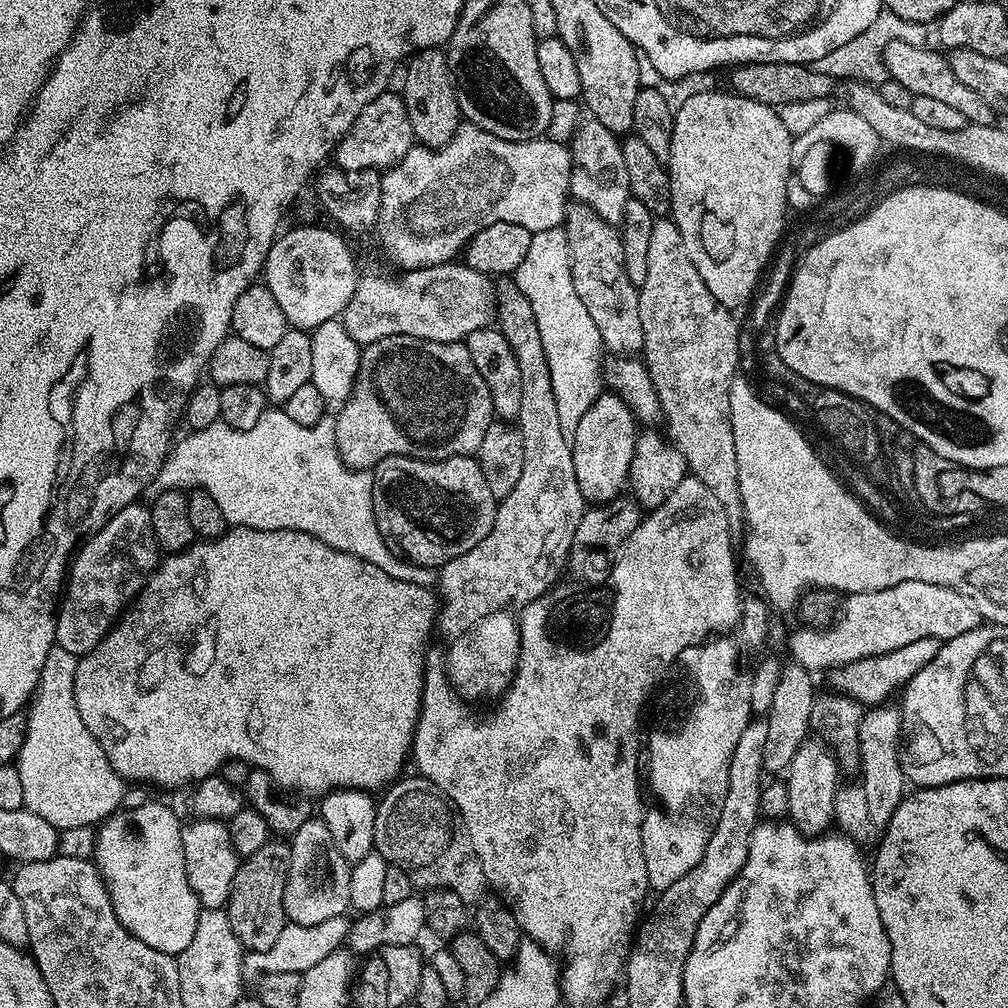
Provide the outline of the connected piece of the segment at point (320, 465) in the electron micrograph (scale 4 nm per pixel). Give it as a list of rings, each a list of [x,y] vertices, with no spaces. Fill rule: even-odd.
[[[269,407],[250,430],[234,430],[223,420],[215,420],[200,432],[189,431],[185,440],[173,443],[158,474],[148,483],[147,495],[156,497],[163,492],[199,490],[210,494],[218,502],[218,510],[229,525],[258,530],[294,530],[305,532],[346,554],[354,554],[398,578],[402,582],[414,582],[425,586],[437,583],[438,572],[423,568],[401,558],[390,547],[378,530],[372,501],[372,472],[349,468],[338,454],[336,425],[331,419],[319,420],[314,426],[298,426],[279,407]]]

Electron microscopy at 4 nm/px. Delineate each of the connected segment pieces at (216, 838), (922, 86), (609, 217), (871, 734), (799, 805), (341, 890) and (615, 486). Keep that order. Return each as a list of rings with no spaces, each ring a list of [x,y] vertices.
[[[192,818],[192,821],[189,824],[187,821],[180,830],[182,854],[186,862],[186,878],[190,882],[190,890],[194,890],[194,894],[205,908],[224,908],[230,898],[230,886],[234,882],[236,867],[241,862],[241,857],[237,856],[236,849],[232,846],[230,832],[227,823],[220,818]]]
[[[898,40],[890,42],[886,46],[884,52],[885,70],[891,80],[906,86],[913,96],[935,98],[941,102],[946,102],[951,107],[958,109],[962,113],[962,118],[966,118],[970,124],[993,126],[993,105],[988,104],[986,98],[982,98],[982,94],[970,90],[970,86],[965,86],[954,75],[954,70],[950,70],[948,65],[947,55],[941,54],[935,47],[932,47],[933,49],[923,48],[922,45],[924,44],[912,40]]]
[[[591,118],[581,119],[580,127],[570,141],[572,154],[572,191],[571,195],[579,203],[590,206],[607,224],[618,226],[624,221],[626,202],[632,199],[630,174],[622,158],[622,143],[617,133],[606,130],[602,122]]]
[[[884,704],[873,707],[863,713],[859,724],[859,769],[862,770],[860,785],[869,809],[873,829],[883,830],[893,817],[903,800],[906,789],[906,777],[900,764],[902,755],[903,720],[897,707]]]
[[[820,738],[804,739],[797,748],[793,760],[788,764],[786,777],[789,794],[789,806],[786,809],[787,819],[795,824],[805,836],[818,836],[827,833],[834,824],[834,798],[836,789],[841,783],[842,768],[837,763],[833,749]]]
[[[313,818],[302,822],[290,838],[290,870],[284,891],[284,909],[289,921],[302,926],[314,926],[326,922],[326,918],[343,916],[350,908],[350,874],[352,865],[338,854],[330,830],[326,830],[323,820]]]
[[[604,390],[593,405],[586,410],[578,430],[570,439],[574,458],[574,478],[582,490],[585,501],[604,504],[621,495],[628,482],[630,462],[634,458],[634,446],[638,435],[638,416],[623,395]]]

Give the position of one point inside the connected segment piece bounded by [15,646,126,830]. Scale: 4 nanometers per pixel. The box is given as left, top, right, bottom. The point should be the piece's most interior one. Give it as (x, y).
(66, 778)

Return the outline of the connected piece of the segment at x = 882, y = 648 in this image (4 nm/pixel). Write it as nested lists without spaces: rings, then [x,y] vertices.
[[[898,582],[898,586],[882,590],[854,592],[845,595],[843,600],[839,605],[840,613],[828,632],[815,632],[815,627],[800,626],[789,638],[788,648],[795,663],[809,670],[831,670],[855,660],[898,650],[898,646],[906,646],[918,638],[938,638],[942,642],[951,640],[982,624],[980,611],[971,600],[955,588],[930,582]]]

